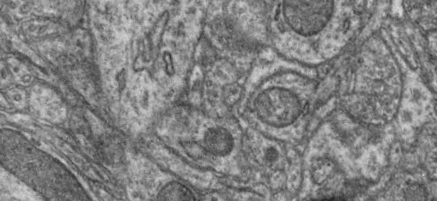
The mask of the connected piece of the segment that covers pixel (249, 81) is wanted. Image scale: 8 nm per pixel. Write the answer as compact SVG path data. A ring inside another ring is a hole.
M271 45L259 47L251 69L241 80L242 96L239 102L231 107L232 114L237 119L241 119L253 92L266 79L282 72L294 72L311 80L319 80L316 66L308 66L295 60L288 60L281 56Z

